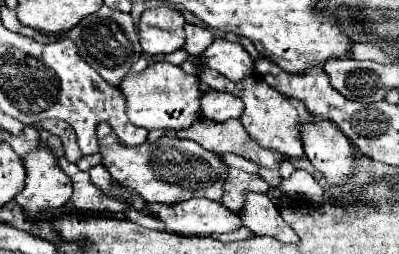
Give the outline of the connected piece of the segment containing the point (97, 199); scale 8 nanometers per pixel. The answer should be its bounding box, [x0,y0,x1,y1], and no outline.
[58,158,126,214]

